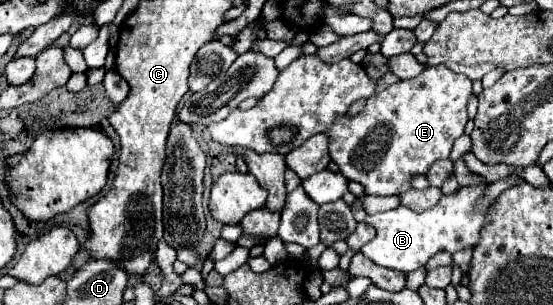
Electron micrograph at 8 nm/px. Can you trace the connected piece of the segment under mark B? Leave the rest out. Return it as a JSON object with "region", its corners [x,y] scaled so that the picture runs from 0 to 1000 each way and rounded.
{"region":[[[881,600],[834,613],[823,639],[801,639],[783,685],[765,698],[729,692],[729,679],[718,679],[711,692],[664,705],[660,731],[678,751],[678,777],[653,816],[653,830],[678,869],[743,895],[758,875],[769,875],[772,856],[794,823],[823,830],[841,810],[859,810],[866,757],[881,731],[881,698],[884,698],[884,685],[859,698],[859,666],[877,633],[877,620]]]}

